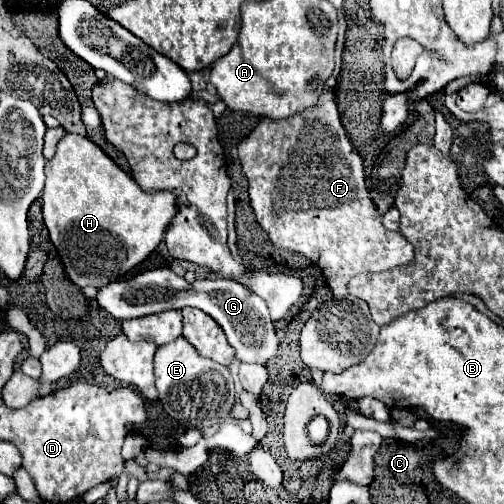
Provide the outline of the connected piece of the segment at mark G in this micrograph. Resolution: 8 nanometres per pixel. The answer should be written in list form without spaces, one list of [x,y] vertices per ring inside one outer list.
[[[156,268],[134,276],[132,280],[110,282],[108,286],[98,290],[96,300],[116,320],[130,320],[130,318],[140,318],[156,312],[166,312],[166,310],[182,310],[186,306],[198,308],[218,322],[218,326],[224,330],[228,338],[228,344],[236,350],[236,358],[240,362],[266,364],[278,352],[276,350],[278,338],[266,302],[262,302],[262,298],[258,298],[258,294],[254,294],[246,286],[232,280],[186,282],[170,268]]]

